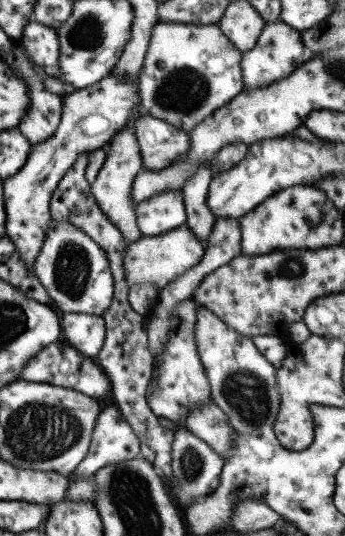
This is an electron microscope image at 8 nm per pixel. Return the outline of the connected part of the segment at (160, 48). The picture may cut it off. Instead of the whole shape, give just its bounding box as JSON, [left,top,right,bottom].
[139,21,245,132]

